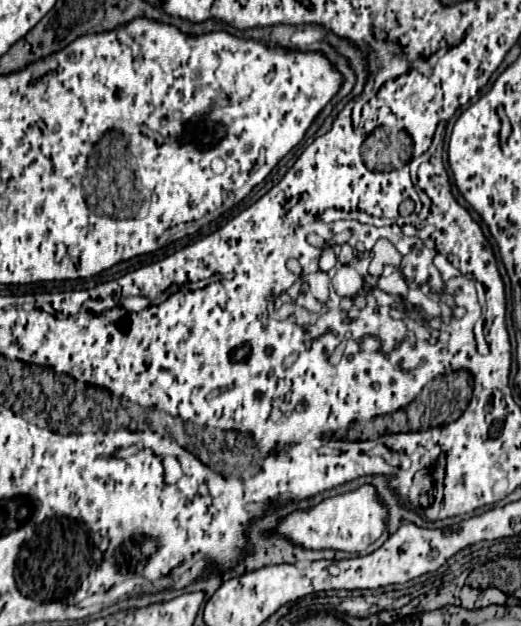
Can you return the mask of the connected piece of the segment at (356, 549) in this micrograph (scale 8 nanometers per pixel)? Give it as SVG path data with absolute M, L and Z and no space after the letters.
M365 483L351 493L323 499L315 507L291 511L279 521L273 533L279 533L291 545L299 545L303 549L335 549L347 553L361 553L367 549L367 545L375 543L387 529L387 515L387 505L379 499L377 489L371 483Z

